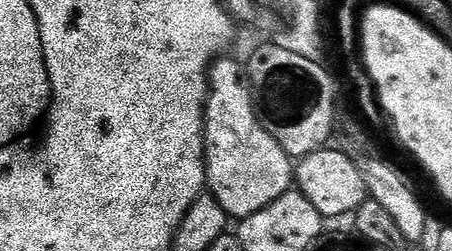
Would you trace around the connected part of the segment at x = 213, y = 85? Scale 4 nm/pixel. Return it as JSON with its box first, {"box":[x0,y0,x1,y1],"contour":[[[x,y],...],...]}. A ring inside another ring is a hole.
{"box":[204,57,294,220],"contour":[[[221,57],[208,72],[208,104],[204,106],[204,177],[207,190],[233,220],[266,209],[294,183],[294,160],[274,141],[256,116],[252,85],[236,59]]]}

